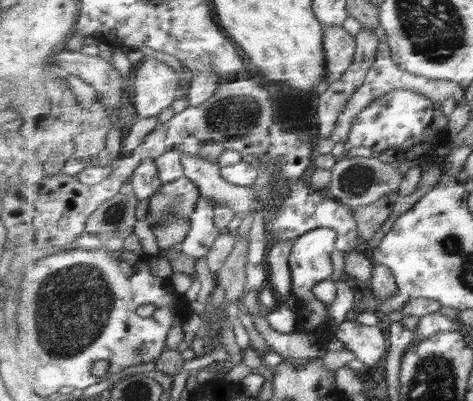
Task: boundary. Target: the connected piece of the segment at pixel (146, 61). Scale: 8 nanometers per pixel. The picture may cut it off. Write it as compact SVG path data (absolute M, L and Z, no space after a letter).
M145 57L137 64L134 101L142 118L159 116L180 97L178 72L155 57Z

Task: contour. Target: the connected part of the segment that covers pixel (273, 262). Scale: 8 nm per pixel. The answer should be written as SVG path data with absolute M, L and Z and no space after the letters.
M281 240L271 245L268 255L269 270L273 288L282 295L284 300L293 292L293 268L291 265L291 254L295 240Z

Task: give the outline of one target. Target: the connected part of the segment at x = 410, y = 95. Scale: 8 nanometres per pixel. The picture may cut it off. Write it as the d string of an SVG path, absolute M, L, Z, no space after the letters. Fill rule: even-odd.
M400 89L389 92L358 116L348 141L356 148L371 148L374 157L392 149L397 150L398 154L408 152L412 146L424 142L424 134L434 122L434 103L435 100L415 90Z

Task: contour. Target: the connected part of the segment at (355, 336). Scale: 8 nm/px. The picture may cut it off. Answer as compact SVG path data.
M355 320L342 324L336 336L366 364L366 368L375 368L389 351L385 332L386 330L379 326L366 326Z

